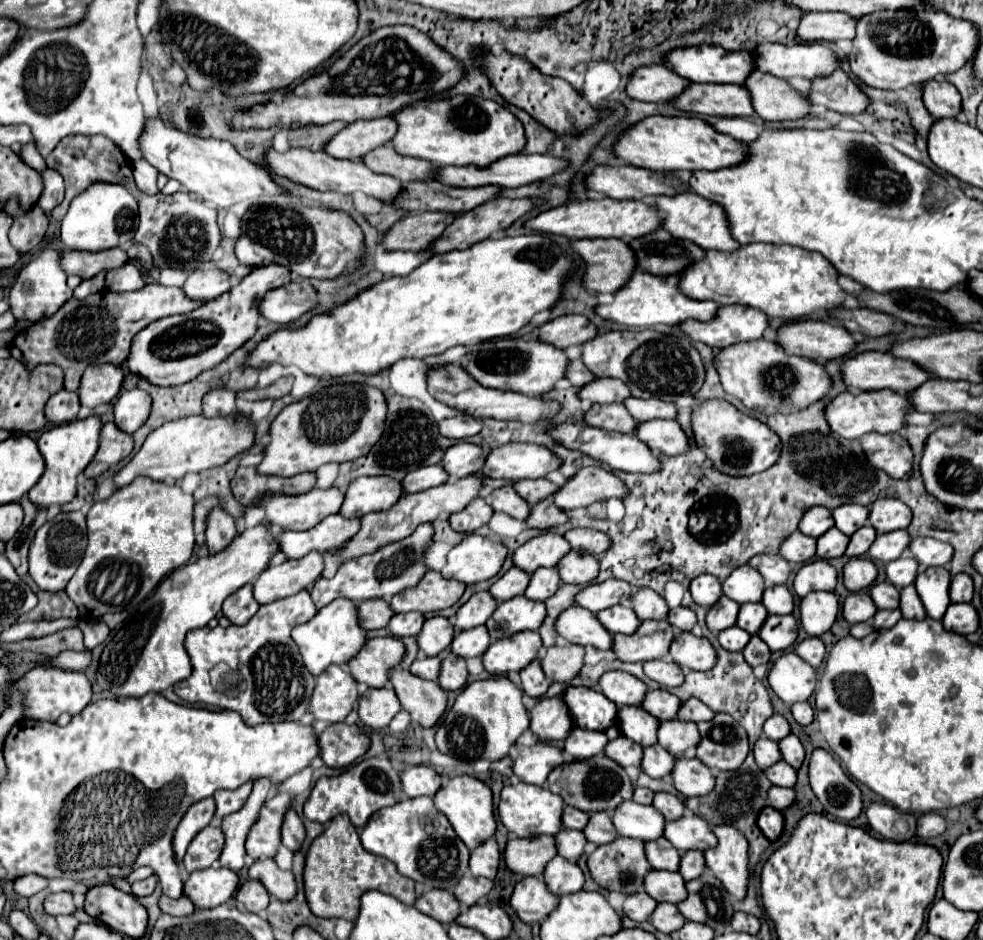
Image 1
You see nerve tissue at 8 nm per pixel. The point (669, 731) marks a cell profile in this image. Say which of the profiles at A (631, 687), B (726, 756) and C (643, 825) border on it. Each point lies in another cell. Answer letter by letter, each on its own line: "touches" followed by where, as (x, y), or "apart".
A: apart
B: touches (699, 737)
C: apart

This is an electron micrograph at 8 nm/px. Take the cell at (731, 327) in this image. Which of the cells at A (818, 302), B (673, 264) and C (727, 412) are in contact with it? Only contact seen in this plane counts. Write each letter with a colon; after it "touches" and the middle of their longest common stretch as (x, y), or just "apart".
A: touches (747, 305)
B: apart
C: apart

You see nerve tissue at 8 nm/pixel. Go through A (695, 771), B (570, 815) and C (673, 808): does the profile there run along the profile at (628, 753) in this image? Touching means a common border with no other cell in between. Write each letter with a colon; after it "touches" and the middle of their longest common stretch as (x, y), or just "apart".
A: apart
B: apart
C: apart

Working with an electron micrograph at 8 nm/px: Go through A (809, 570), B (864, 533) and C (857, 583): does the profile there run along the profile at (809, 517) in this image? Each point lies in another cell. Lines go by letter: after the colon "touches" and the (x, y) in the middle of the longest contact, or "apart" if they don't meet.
A: apart
B: apart
C: apart

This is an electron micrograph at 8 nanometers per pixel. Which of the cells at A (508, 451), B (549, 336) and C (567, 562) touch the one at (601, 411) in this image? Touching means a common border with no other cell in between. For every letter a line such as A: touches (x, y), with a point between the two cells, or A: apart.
A: apart
B: apart
C: apart

